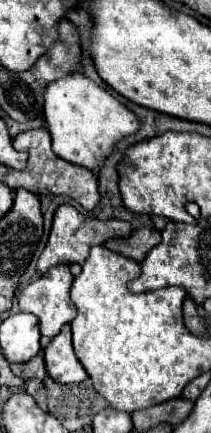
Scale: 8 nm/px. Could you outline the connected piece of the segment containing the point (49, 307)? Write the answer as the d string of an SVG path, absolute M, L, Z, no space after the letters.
M59 264L59 266L53 266L47 274L39 276L37 280L33 280L29 286L25 286L21 290L21 294L17 298L19 300L19 310L21 312L31 312L39 318L39 328L41 328L43 336L53 338L55 334L59 334L63 324L67 324L75 318L77 310L75 310L75 304L69 300L71 282L73 282L73 276L69 272L69 266Z

